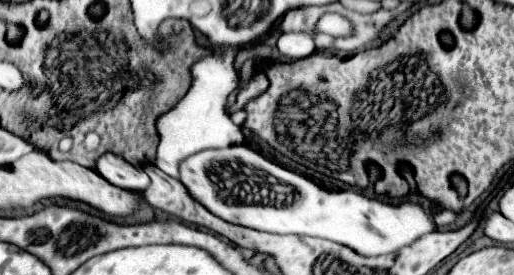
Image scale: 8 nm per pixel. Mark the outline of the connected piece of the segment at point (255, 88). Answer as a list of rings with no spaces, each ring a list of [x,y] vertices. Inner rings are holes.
[[[257,72],[257,74],[243,86],[243,90],[241,90],[239,96],[237,96],[237,104],[235,104],[235,108],[229,110],[229,114],[241,110],[251,98],[255,98],[255,96],[259,96],[263,90],[267,90],[267,86],[269,86],[269,82],[267,82],[265,74],[263,74],[263,72]]]

